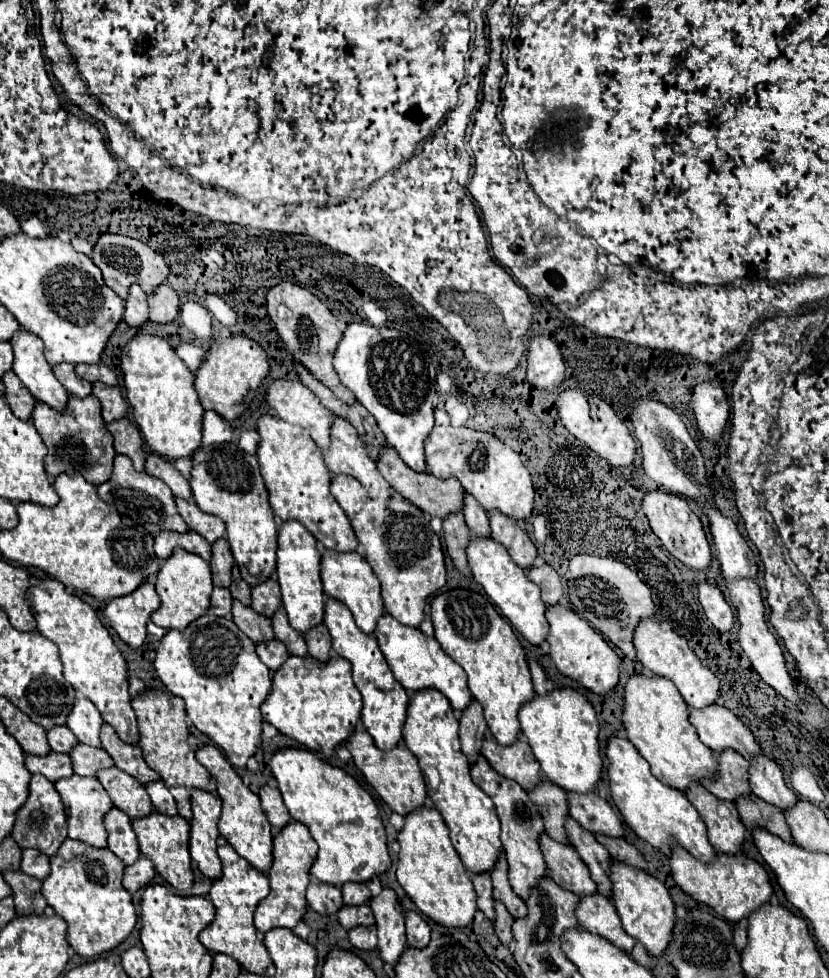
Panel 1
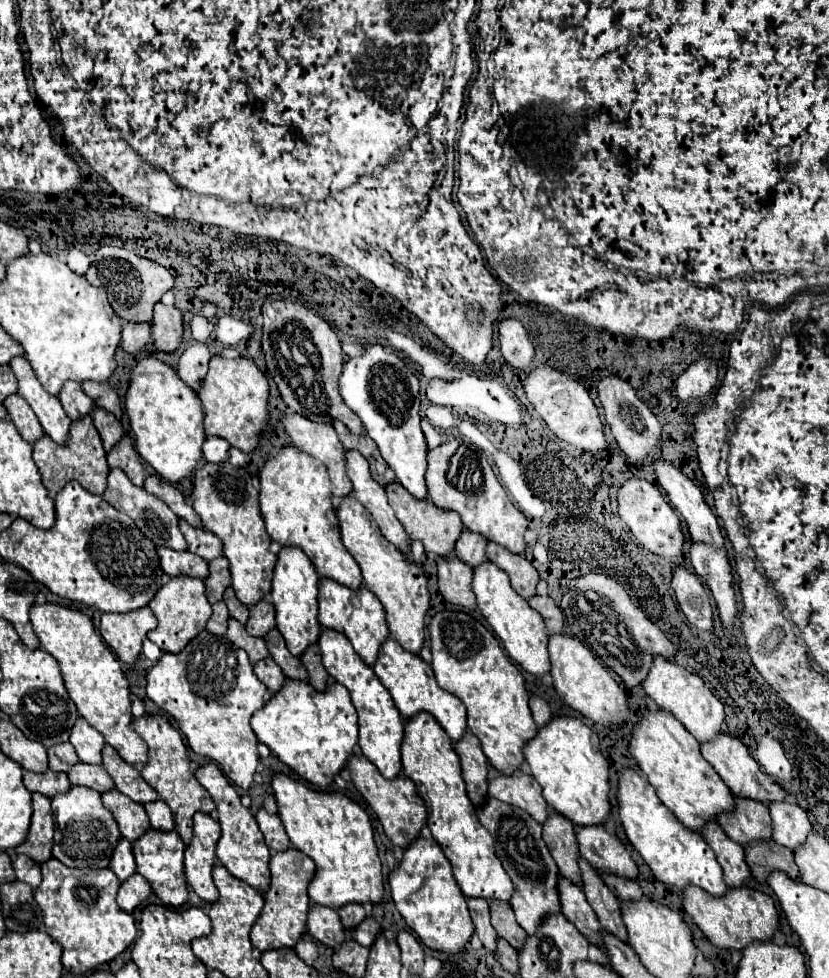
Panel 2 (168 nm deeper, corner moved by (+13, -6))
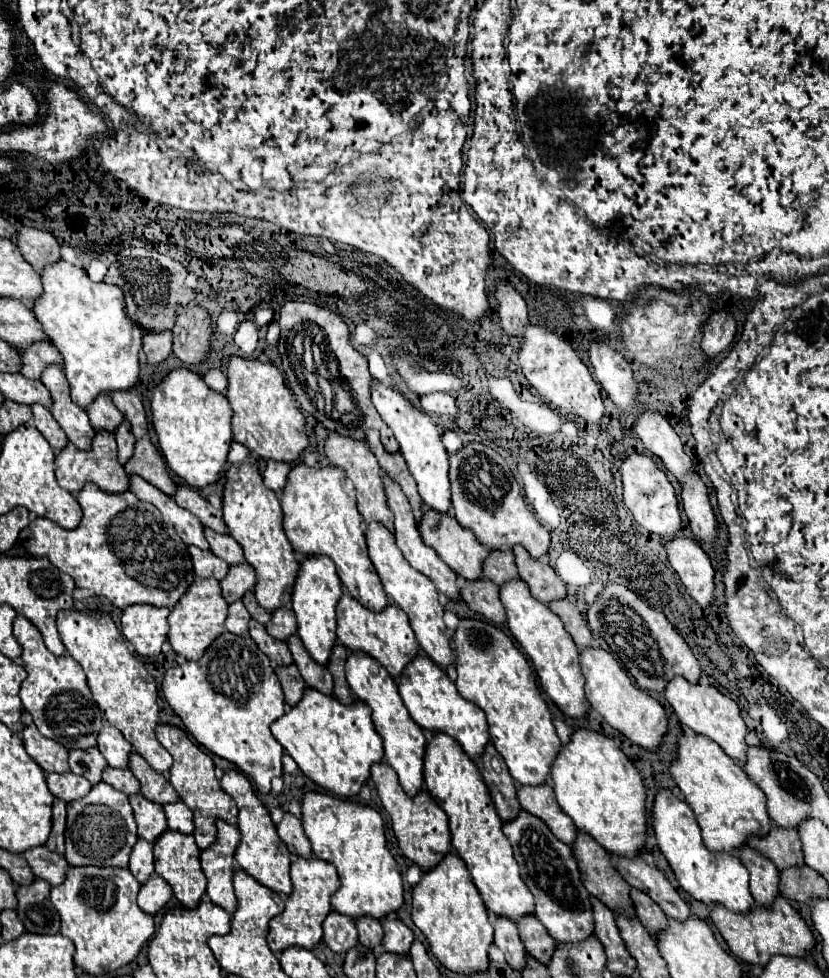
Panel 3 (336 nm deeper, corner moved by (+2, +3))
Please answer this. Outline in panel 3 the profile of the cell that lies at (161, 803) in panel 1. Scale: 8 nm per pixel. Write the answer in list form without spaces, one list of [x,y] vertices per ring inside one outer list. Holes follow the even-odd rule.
[[[176,802],[176,804],[166,804],[164,806],[166,818],[168,818],[168,828],[182,832],[182,834],[192,834],[194,832],[194,818],[192,818],[192,810],[184,804],[184,802]]]

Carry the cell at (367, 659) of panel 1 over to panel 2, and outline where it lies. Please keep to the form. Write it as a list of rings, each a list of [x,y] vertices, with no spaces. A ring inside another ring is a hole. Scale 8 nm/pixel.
[[[323,629],[319,635],[319,647],[321,647],[321,657],[327,673],[347,687],[351,701],[357,709],[359,715],[359,747],[361,753],[381,771],[383,777],[395,777],[401,771],[401,755],[399,755],[399,745],[403,739],[403,719],[399,715],[399,709],[395,703],[391,703],[389,691],[379,683],[379,677],[373,673],[371,667],[363,665],[363,659],[355,653],[351,647],[351,641],[343,637],[343,633],[333,631],[333,629]]]

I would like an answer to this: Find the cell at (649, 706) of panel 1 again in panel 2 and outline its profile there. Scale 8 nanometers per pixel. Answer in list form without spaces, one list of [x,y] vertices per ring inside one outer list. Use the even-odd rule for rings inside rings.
[[[647,707],[641,711],[641,719],[635,723],[629,737],[629,753],[655,787],[657,797],[677,815],[681,823],[685,823],[685,827],[699,831],[703,823],[717,819],[721,811],[729,811],[733,807],[731,789],[701,757],[699,741],[669,711],[661,707]]]

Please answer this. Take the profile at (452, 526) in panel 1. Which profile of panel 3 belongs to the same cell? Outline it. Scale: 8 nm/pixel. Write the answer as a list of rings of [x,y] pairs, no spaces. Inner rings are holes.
[[[482,578],[480,582],[464,582],[462,580],[462,598],[470,606],[470,610],[482,614],[484,618],[504,624],[506,612],[500,602],[500,588],[494,582]]]

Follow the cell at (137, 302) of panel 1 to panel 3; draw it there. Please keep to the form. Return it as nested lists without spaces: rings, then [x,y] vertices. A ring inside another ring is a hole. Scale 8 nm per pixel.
[[[146,332],[142,340],[144,340],[144,354],[150,364],[164,362],[172,352],[172,334],[170,332],[162,332],[162,334]]]

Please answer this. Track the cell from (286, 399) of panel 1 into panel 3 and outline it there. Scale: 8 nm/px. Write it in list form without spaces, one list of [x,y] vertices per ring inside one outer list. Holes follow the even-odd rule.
[[[330,432],[324,450],[326,450],[326,456],[328,456],[330,464],[336,466],[336,468],[342,468],[346,472],[346,476],[354,482],[356,492],[358,492],[358,510],[360,510],[364,522],[366,524],[378,522],[394,534],[394,514],[392,514],[392,510],[388,508],[388,502],[386,502],[386,492],[384,492],[384,484],[382,484],[382,470],[378,466],[376,456],[370,452],[370,448],[364,442],[358,442],[358,440],[352,440],[352,438]]]

